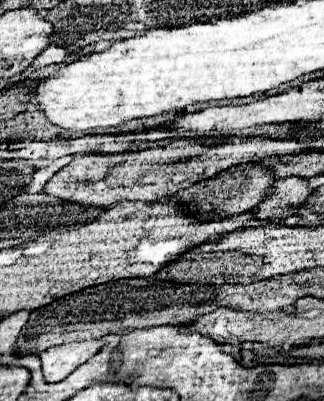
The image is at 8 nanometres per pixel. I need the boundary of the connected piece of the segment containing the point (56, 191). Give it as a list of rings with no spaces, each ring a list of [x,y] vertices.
[[[250,137],[250,139],[230,139],[220,145],[202,143],[198,139],[178,139],[178,141],[166,141],[164,147],[152,147],[144,151],[134,153],[118,153],[118,155],[86,155],[76,157],[70,165],[60,169],[44,187],[44,193],[56,195],[64,201],[74,201],[80,205],[92,205],[92,207],[112,207],[120,201],[162,201],[166,197],[176,195],[178,191],[210,179],[218,175],[224,169],[230,169],[240,163],[258,163],[262,159],[274,157],[274,155],[292,155],[302,153],[308,149],[308,141],[296,141],[296,139],[262,139],[262,137]]]

